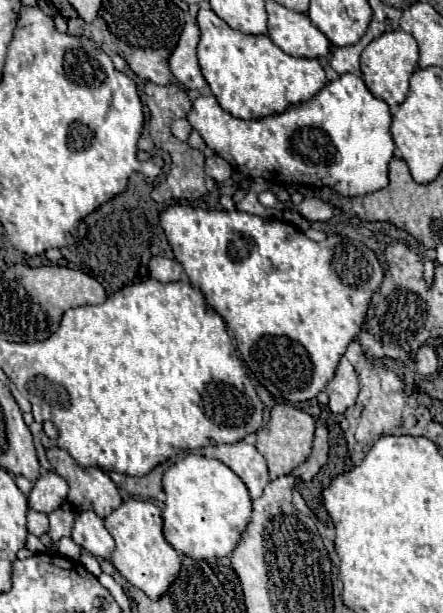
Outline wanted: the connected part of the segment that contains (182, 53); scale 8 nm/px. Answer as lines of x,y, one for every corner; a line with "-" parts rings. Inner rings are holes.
186,23
174,53
170,55
170,69
172,69
172,75
176,77
176,81
180,85
184,85
186,89
204,91
208,87
208,83
202,77
198,57
196,57
198,39
200,39
198,25
196,23

